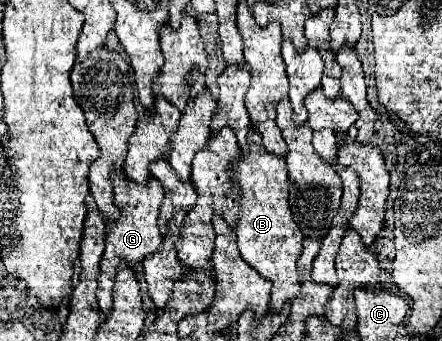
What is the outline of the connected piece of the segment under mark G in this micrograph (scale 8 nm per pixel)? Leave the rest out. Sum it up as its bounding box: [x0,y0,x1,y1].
[97,173,165,319]

